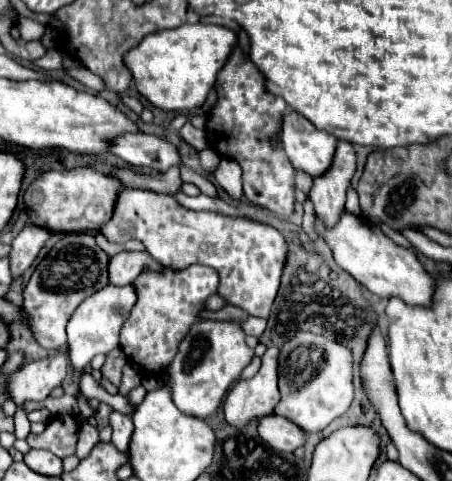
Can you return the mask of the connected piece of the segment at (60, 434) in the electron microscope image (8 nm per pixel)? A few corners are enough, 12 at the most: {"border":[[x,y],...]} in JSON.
{"border":[[69,413],[51,419],[27,443],[63,459],[75,453],[77,425]]}

